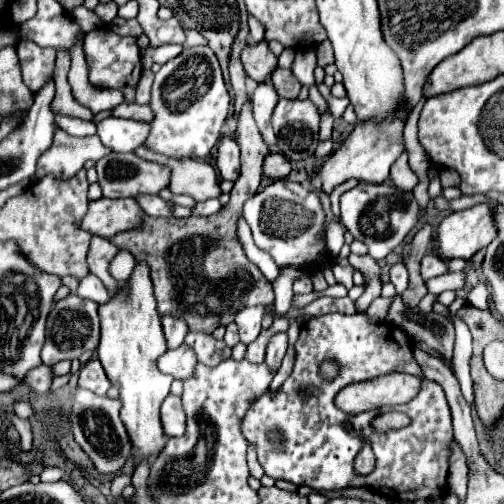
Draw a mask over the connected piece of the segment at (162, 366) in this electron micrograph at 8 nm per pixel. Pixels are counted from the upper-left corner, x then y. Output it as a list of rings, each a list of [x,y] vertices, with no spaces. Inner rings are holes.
[[[182,344],[180,348],[168,350],[164,356],[160,356],[158,370],[164,372],[164,374],[174,376],[176,380],[186,382],[186,380],[194,378],[196,364],[198,364],[198,360],[196,360],[194,352],[186,344]]]

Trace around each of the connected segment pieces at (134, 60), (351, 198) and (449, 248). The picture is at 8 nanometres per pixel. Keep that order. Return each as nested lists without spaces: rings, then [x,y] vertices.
[[[100,26],[86,34],[84,54],[90,68],[90,84],[102,88],[120,88],[126,96],[126,102],[134,102],[134,90],[142,74],[142,56],[136,38],[122,38],[108,26]]]
[[[360,182],[358,186],[346,190],[340,196],[340,218],[348,232],[368,246],[368,254],[374,260],[384,260],[418,222],[420,208],[412,196],[412,192],[398,190],[392,184],[366,184]]]
[[[476,204],[472,208],[452,212],[440,222],[436,232],[438,254],[442,258],[464,260],[470,260],[498,236],[494,214],[488,204]]]

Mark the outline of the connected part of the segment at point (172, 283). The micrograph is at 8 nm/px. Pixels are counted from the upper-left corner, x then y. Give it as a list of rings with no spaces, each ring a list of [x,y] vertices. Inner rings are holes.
[[[246,102],[240,112],[236,142],[242,150],[242,170],[230,192],[230,202],[220,212],[206,218],[154,218],[144,214],[138,228],[118,232],[110,238],[118,250],[128,250],[136,262],[148,264],[160,318],[180,318],[192,332],[212,334],[218,326],[234,322],[234,316],[242,308],[274,302],[272,284],[246,258],[236,238],[236,218],[242,214],[240,208],[244,200],[258,192],[262,164],[268,154],[268,146],[260,140],[254,124],[250,102]]]

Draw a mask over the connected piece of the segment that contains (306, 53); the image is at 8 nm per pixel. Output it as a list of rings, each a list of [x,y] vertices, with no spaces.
[[[298,50],[290,70],[292,70],[292,74],[294,74],[304,86],[316,86],[314,68],[316,68],[316,54],[314,54],[314,50]]]

